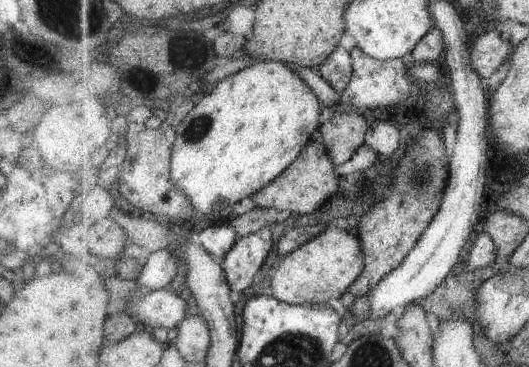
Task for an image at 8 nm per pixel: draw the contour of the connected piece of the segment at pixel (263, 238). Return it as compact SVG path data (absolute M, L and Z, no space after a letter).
M269 226L250 236L239 237L233 249L221 261L226 280L233 291L241 293L253 285L273 247L275 241Z

